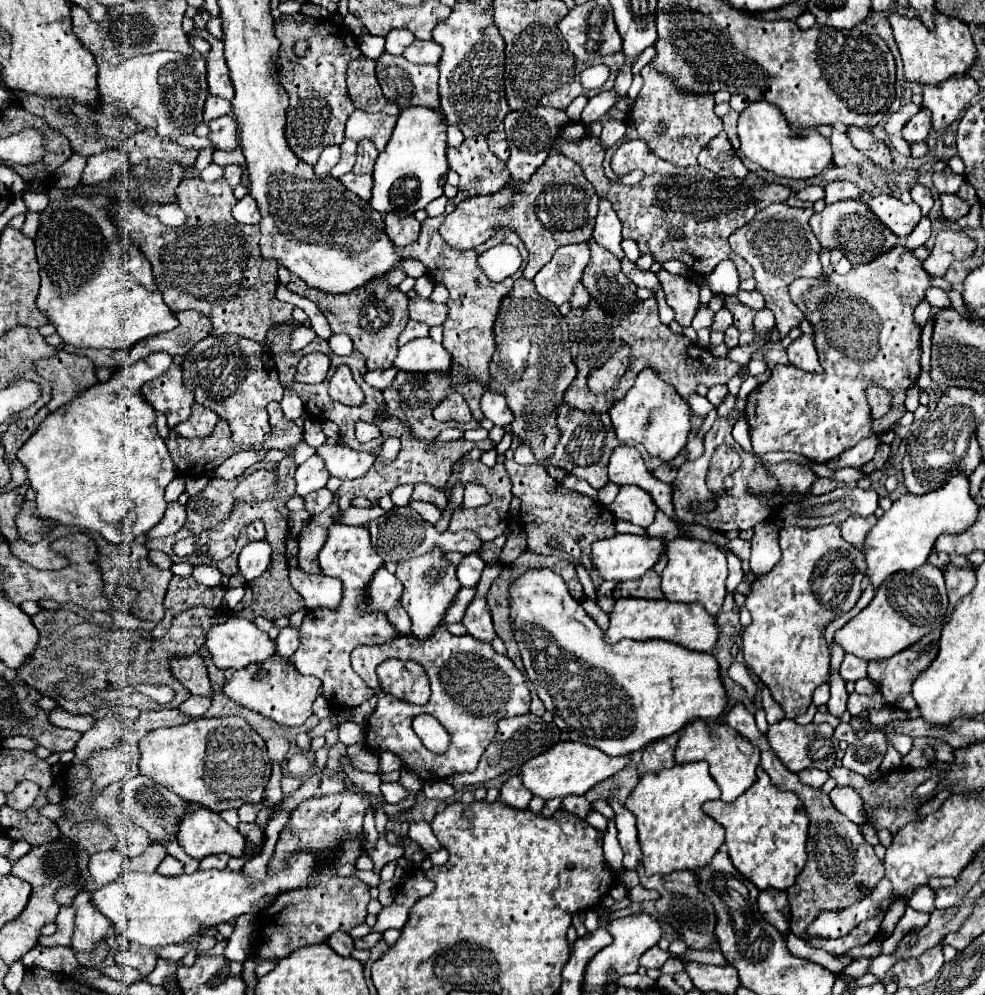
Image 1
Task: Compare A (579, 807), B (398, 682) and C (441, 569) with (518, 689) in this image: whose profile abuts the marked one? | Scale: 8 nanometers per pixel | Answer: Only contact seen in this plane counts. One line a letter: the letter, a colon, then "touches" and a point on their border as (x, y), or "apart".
A: apart
B: touches (394, 696)
C: touches (427, 634)

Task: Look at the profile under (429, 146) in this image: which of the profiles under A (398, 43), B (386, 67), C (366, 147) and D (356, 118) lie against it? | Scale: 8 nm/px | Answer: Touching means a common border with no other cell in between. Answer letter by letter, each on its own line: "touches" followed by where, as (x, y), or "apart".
A: apart
B: touches (421, 106)
C: touches (374, 163)
D: touches (391, 136)

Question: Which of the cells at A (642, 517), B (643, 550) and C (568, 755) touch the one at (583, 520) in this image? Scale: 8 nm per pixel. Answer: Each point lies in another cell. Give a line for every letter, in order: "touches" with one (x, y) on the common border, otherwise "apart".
A: touches (611, 512)
B: touches (590, 550)
C: apart

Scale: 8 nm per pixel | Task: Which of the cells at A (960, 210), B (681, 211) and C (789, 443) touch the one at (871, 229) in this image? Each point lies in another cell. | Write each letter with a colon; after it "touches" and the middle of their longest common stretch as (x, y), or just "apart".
A: apart
B: apart
C: touches (877, 257)

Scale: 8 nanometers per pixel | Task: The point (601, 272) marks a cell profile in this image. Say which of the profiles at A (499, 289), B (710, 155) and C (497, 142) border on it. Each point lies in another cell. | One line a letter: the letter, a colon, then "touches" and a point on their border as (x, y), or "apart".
A: apart
B: apart
C: apart

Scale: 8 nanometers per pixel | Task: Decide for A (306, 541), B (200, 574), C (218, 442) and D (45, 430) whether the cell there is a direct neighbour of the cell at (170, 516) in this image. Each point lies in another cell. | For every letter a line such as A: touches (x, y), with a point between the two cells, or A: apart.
A: apart
B: apart
C: apart
D: touches (159, 520)

